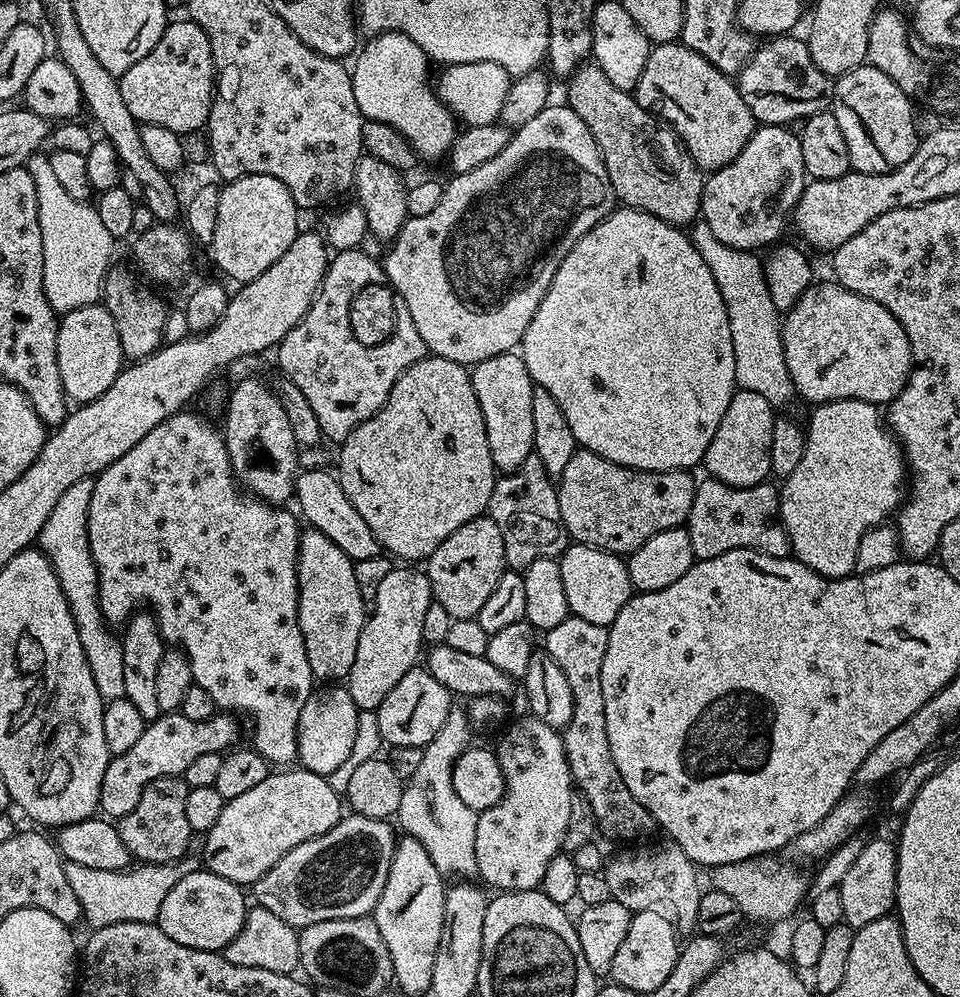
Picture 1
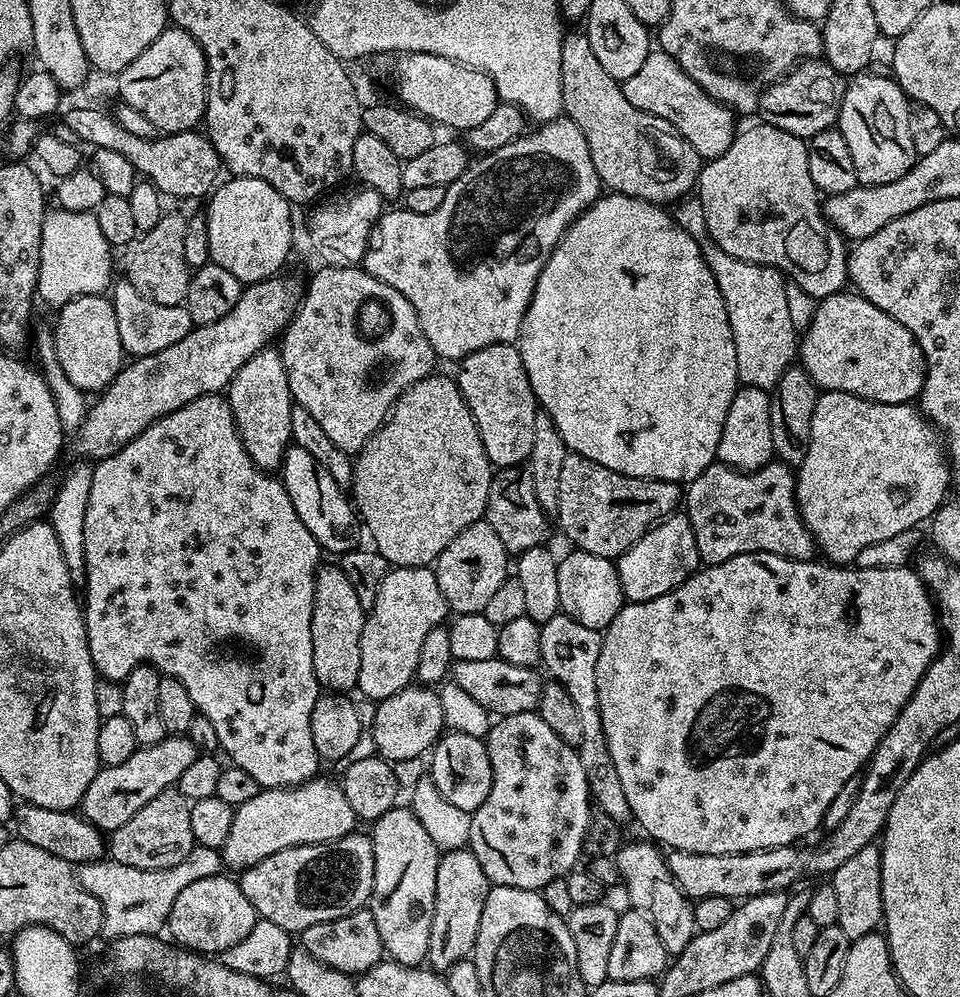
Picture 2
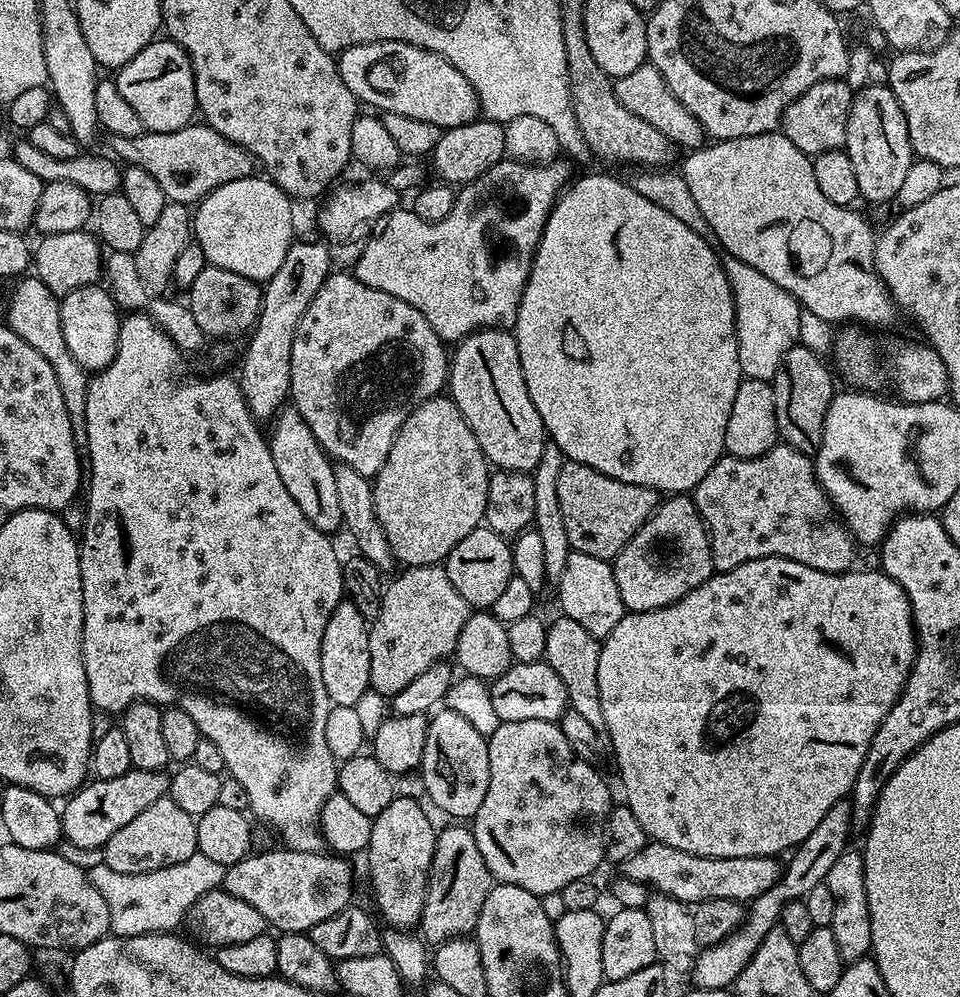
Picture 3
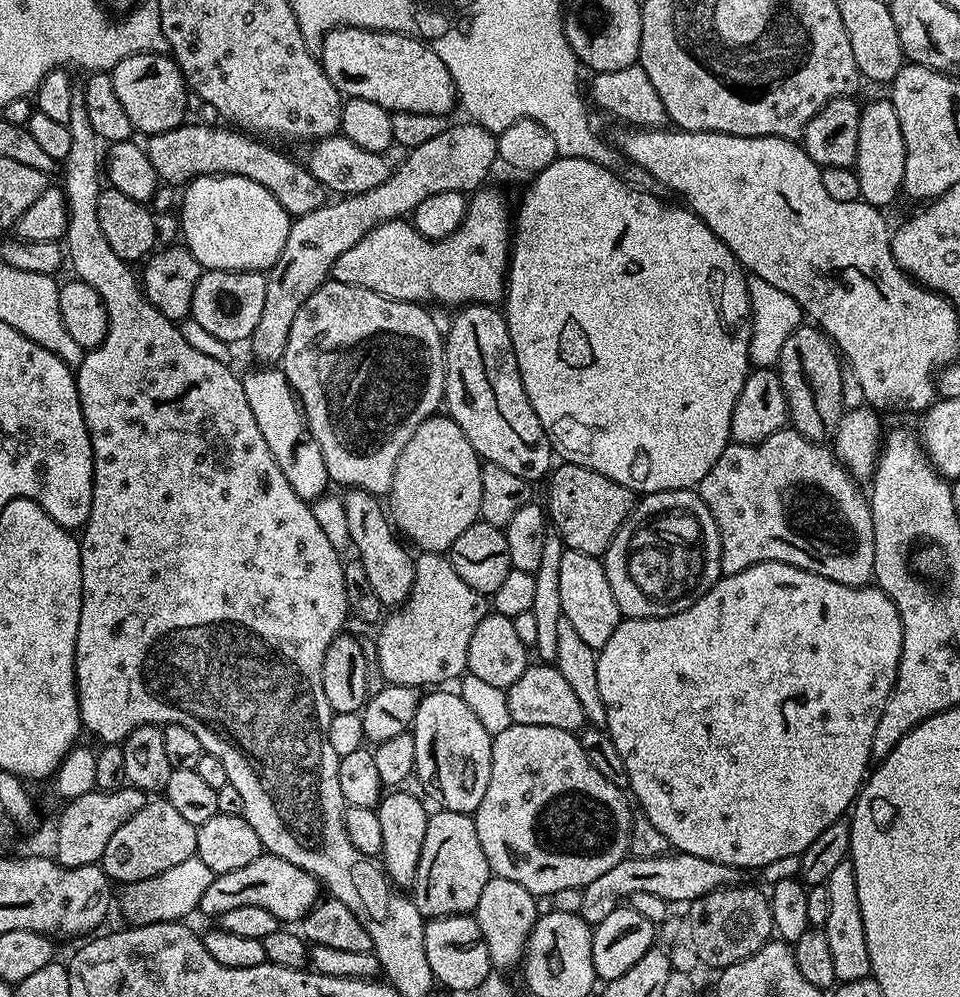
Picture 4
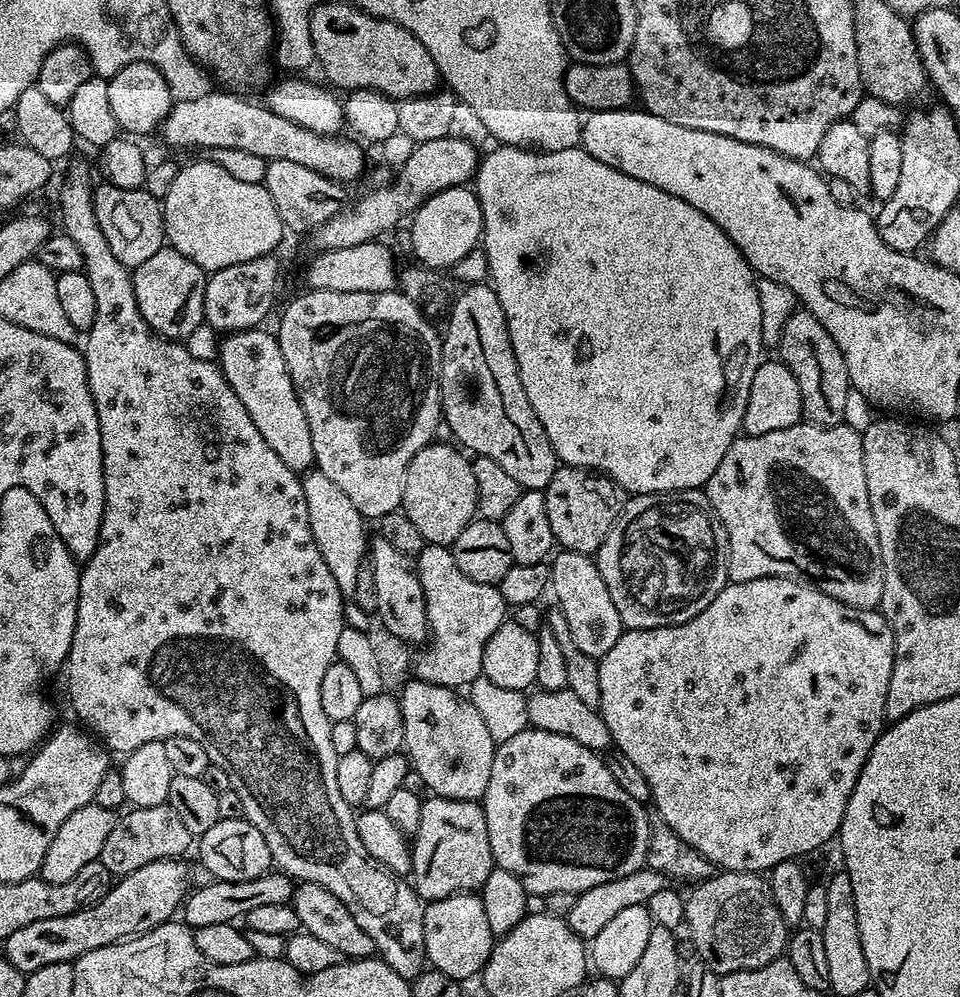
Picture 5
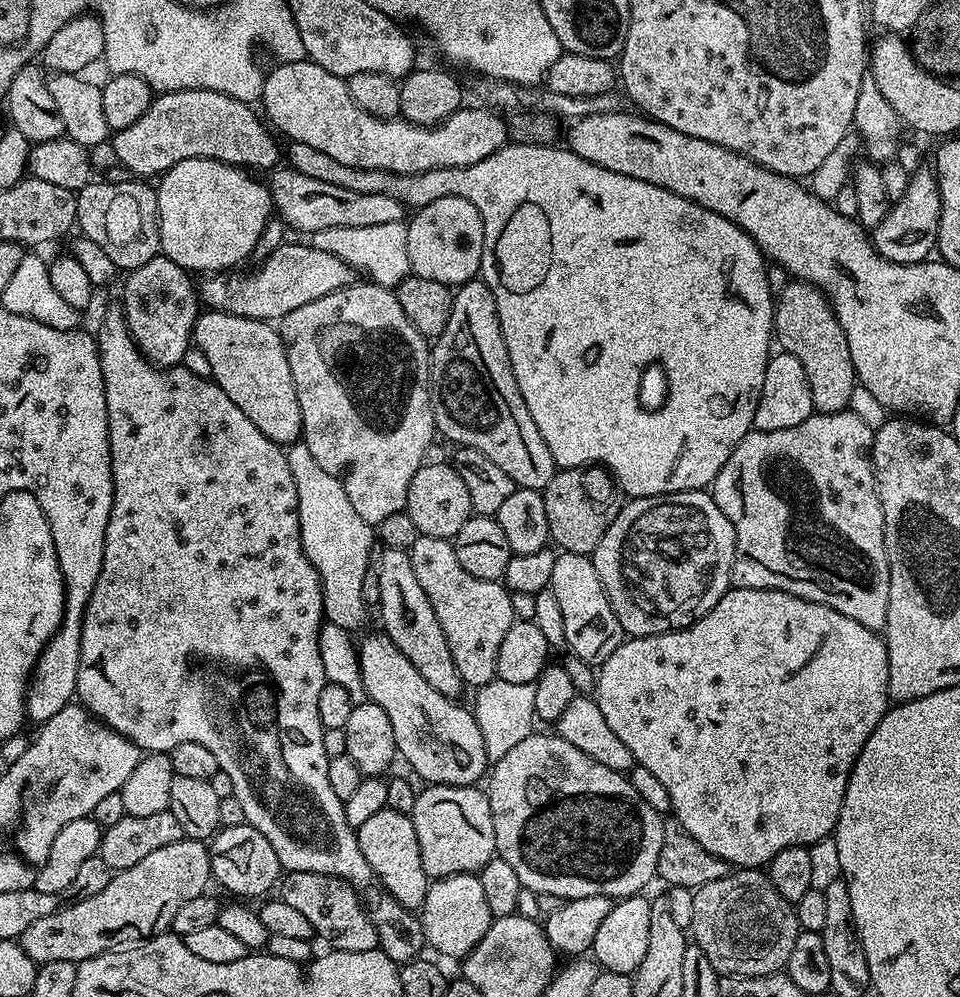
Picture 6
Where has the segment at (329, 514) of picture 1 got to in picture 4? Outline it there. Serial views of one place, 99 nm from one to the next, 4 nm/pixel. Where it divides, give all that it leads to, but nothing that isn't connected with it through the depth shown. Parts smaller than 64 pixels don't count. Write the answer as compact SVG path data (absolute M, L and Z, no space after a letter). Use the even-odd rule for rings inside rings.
M256 366L253 372L243 373L242 379L246 390L246 402L250 402L250 410L254 414L254 422L258 422L258 430L262 430L262 438L266 438L266 446L270 446L270 454L274 454L274 462L278 462L278 470L286 474L286 482L298 494L298 498L315 502L329 491L330 481L326 462L322 458L322 450L308 429L304 419L304 410L292 391L290 382L283 371L276 366Z

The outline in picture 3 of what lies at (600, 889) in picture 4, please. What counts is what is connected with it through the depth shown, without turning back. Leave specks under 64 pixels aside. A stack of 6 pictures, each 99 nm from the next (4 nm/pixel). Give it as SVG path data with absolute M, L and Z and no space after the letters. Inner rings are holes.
M649 842L638 854L622 865L622 875L634 882L647 884L649 889L672 896L687 906L695 906L714 898L730 898L741 902L757 900L775 886L782 875L782 864L775 856L754 858L710 858L674 850L674 846Z

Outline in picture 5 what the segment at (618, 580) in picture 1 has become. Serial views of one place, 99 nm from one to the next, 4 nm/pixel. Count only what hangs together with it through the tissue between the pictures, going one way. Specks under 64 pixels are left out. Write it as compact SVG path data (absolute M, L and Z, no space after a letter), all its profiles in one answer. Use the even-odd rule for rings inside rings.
M557 551L550 560L550 592L556 595L555 603L566 618L566 626L570 626L570 635L582 654L604 656L625 631L618 610L614 610L614 598L610 598L610 590L606 590L606 582L589 553Z

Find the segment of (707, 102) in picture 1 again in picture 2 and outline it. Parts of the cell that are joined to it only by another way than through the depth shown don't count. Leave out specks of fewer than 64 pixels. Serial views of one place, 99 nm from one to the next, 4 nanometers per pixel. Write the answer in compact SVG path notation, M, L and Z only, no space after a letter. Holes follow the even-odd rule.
M659 50L649 51L646 62L642 62L642 67L631 78L622 81L622 87L630 106L638 106L638 110L646 110L671 124L674 131L690 142L690 146L694 146L705 161L726 154L732 139L738 134L737 117L732 109L710 98L710 94L706 94L706 90L702 90L694 78L685 74L670 54Z

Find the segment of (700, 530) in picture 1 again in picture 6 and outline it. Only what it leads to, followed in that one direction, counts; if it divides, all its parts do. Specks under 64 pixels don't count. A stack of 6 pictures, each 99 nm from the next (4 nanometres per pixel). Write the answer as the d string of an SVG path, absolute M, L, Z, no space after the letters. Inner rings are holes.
M850 410L842 412L821 412L806 418L806 422L798 422L798 426L790 426L790 430L770 430L769 432L750 431L739 440L726 458L726 466L718 470L710 485L712 501L730 518L736 535L736 549L732 563L731 583L737 588L761 588L762 590L778 590L786 594L794 594L803 600L818 602L838 610L838 614L846 614L846 618L854 618L854 622L862 622L870 631L879 633L886 622L886 610L890 606L890 566L888 551L884 541L884 519L882 518L882 502L876 489L876 472L872 469L872 438L874 430L858 418Z

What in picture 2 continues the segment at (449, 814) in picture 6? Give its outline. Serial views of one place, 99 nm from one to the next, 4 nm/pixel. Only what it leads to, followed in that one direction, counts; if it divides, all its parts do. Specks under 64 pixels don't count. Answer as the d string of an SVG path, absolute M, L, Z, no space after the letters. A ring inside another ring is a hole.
M468 848L443 853L438 866L434 890L434 922L430 926L430 946L427 963L435 971L447 973L460 960L473 955L478 938L478 922L482 922L482 906L490 885L482 862Z

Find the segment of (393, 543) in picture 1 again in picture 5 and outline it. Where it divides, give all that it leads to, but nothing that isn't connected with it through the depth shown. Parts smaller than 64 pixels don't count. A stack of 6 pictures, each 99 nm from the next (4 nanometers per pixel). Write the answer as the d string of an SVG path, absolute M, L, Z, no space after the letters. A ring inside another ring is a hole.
M427 444L418 450L418 454L414 454L414 458L410 458L410 466L406 466L404 475L402 510L422 533L425 542L451 546L477 515L474 470L472 460L463 451L440 456L438 444Z

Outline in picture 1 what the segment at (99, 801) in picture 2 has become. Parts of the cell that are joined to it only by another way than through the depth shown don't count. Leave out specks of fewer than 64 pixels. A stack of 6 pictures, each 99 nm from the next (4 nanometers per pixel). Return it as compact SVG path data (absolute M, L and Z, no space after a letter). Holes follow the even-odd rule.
M179 710L161 714L145 727L142 738L138 738L131 750L109 759L102 778L99 811L108 818L130 814L130 810L138 806L138 798L142 798L144 785L154 782L154 778L183 776L186 766L190 766L190 762L197 760L201 754L223 753L231 749L240 736L236 720L237 717L232 714L217 714L202 722L186 718Z

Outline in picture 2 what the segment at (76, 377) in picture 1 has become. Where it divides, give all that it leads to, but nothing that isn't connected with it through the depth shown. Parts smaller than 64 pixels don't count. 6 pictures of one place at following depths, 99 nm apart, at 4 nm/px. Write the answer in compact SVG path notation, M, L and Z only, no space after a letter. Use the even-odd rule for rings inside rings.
M107 295L76 297L58 308L52 341L66 378L85 394L99 394L108 387L126 363L122 338L118 338L118 318Z

